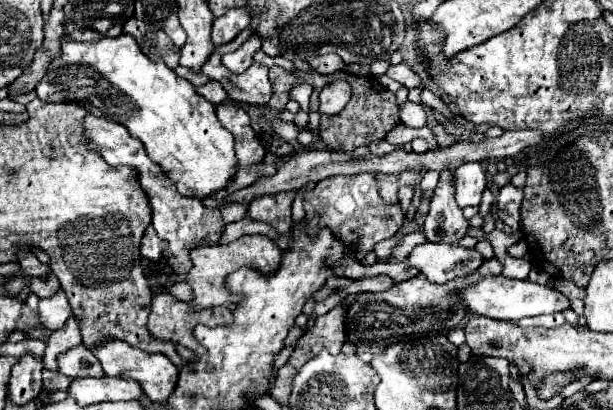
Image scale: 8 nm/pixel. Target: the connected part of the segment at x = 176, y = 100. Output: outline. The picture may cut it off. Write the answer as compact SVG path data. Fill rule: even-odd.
M119 35L115 39L101 37L99 41L67 41L61 45L61 57L53 59L45 77L35 87L37 97L47 103L77 103L95 117L107 121L119 121L127 127L131 137L139 139L153 163L157 163L167 175L173 175L173 183L181 195L205 197L211 191L223 189L227 181L235 175L235 151L233 135L219 123L215 115L215 105L195 93L195 87L169 69L163 59L151 61L137 45L135 37Z

